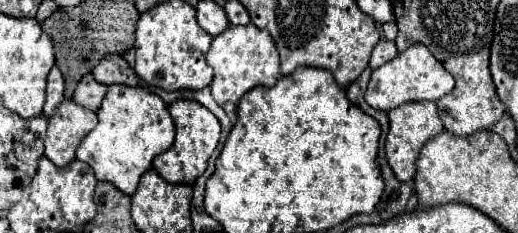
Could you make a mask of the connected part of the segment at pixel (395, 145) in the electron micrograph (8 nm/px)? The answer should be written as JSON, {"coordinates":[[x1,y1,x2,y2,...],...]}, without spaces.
{"coordinates":[[412,101,412,103,404,103,392,111,388,111,390,117,390,133,386,139,386,155,388,155,388,163,394,171,394,175,400,181,412,181,416,175,416,159,420,155,422,145,436,137,438,133,444,131,444,123,440,121,438,115,438,107,434,101]]}

